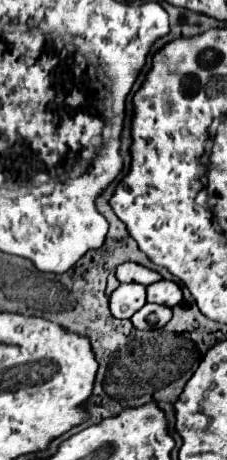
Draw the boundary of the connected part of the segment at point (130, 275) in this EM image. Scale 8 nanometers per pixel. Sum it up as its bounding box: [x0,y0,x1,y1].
[117,262,161,286]

